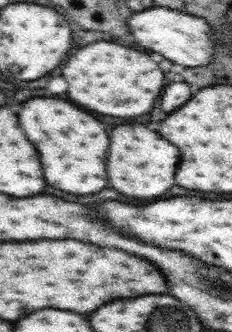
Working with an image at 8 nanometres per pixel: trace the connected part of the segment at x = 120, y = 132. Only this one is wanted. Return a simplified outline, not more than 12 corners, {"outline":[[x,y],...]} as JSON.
{"outline":[[144,124],[116,126],[106,172],[114,190],[156,198],[180,152]]}

